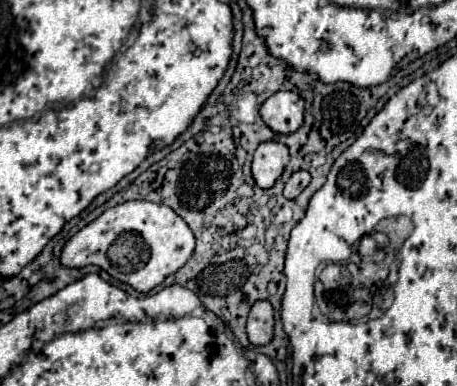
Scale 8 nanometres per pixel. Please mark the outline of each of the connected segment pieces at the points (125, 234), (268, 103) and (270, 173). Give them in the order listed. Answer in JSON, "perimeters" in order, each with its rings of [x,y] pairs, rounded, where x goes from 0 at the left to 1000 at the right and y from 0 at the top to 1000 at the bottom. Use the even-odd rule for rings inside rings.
{"perimeters":[[[[287,518],[260,534],[234,539],[217,565],[177,591],[164,611],[147,622],[133,648],[133,684],[147,694],[186,694],[208,684],[243,710],[252,725],[291,741],[300,756],[326,756],[348,741],[370,710],[387,705],[422,658],[427,611],[414,596],[409,575],[387,560],[370,534]],[[256,617],[269,617],[269,689],[252,689],[252,679],[234,663],[243,632]]],[[[606,238],[575,264],[571,306],[602,347],[641,347],[663,321],[663,254],[650,238]]],[[[575,368],[554,404],[554,461],[562,482],[593,487],[632,425],[632,389],[615,368]]]]}

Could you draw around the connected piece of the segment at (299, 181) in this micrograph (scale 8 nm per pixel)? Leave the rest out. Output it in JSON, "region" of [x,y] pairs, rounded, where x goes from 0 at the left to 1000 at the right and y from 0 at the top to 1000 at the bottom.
{"region":[[[654,440],[654,446],[646,446],[646,451],[632,461],[632,472],[624,477],[619,508],[632,513],[632,518],[650,513],[650,508],[667,492],[667,482],[672,482],[676,472],[681,472],[681,451],[676,451],[672,440]]]}

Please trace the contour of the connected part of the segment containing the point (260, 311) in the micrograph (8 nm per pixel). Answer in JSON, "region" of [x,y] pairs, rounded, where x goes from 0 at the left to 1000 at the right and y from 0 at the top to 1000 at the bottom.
{"region":[[[589,777],[558,782],[549,793],[545,824],[540,824],[540,870],[554,896],[575,896],[589,891],[597,876],[597,793]]]}

